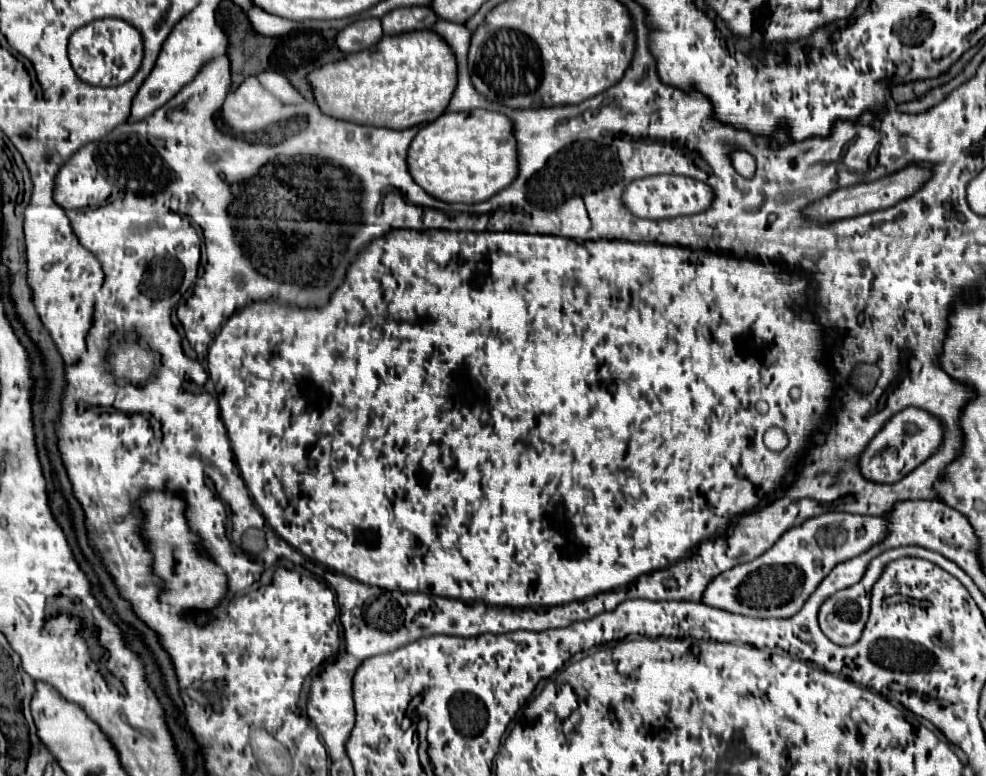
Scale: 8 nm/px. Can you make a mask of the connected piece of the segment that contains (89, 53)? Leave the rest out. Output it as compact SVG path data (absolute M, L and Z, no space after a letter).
M111 17L97 19L75 31L69 39L69 45L71 45L69 59L73 71L79 75L79 79L93 85L103 85L103 87L121 85L139 71L143 61L143 37L135 27L131 27L131 23L123 19L111 19Z

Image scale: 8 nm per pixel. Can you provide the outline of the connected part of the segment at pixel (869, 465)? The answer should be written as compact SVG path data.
M907 407L895 413L879 431L879 435L875 435L875 439L867 445L865 453L859 459L861 473L877 483L895 483L917 465L927 461L937 451L939 443L943 443L943 423L939 423L939 419L935 419L935 415L929 411Z

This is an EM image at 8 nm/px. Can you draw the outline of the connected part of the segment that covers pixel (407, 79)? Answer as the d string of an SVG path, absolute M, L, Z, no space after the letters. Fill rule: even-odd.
M423 29L423 31L409 31L409 33L401 33L401 35L385 35L377 45L365 49L365 51L359 51L359 53L353 53L349 57L345 57L343 61L337 61L337 63L327 63L323 65L321 69L315 69L311 75L309 75L309 81L313 85L313 91L315 91L315 99L317 99L317 105L321 107L323 113L331 115L331 117L337 117L337 119L351 119L353 123L361 123L361 125L377 125L377 127L389 127L389 129L409 129L409 127L415 127L419 123L429 123L433 119L437 119L439 115L445 113L453 93L455 93L455 87L457 87L457 59L455 59L455 53L451 51L449 43L439 37L439 33L435 33L433 29Z

